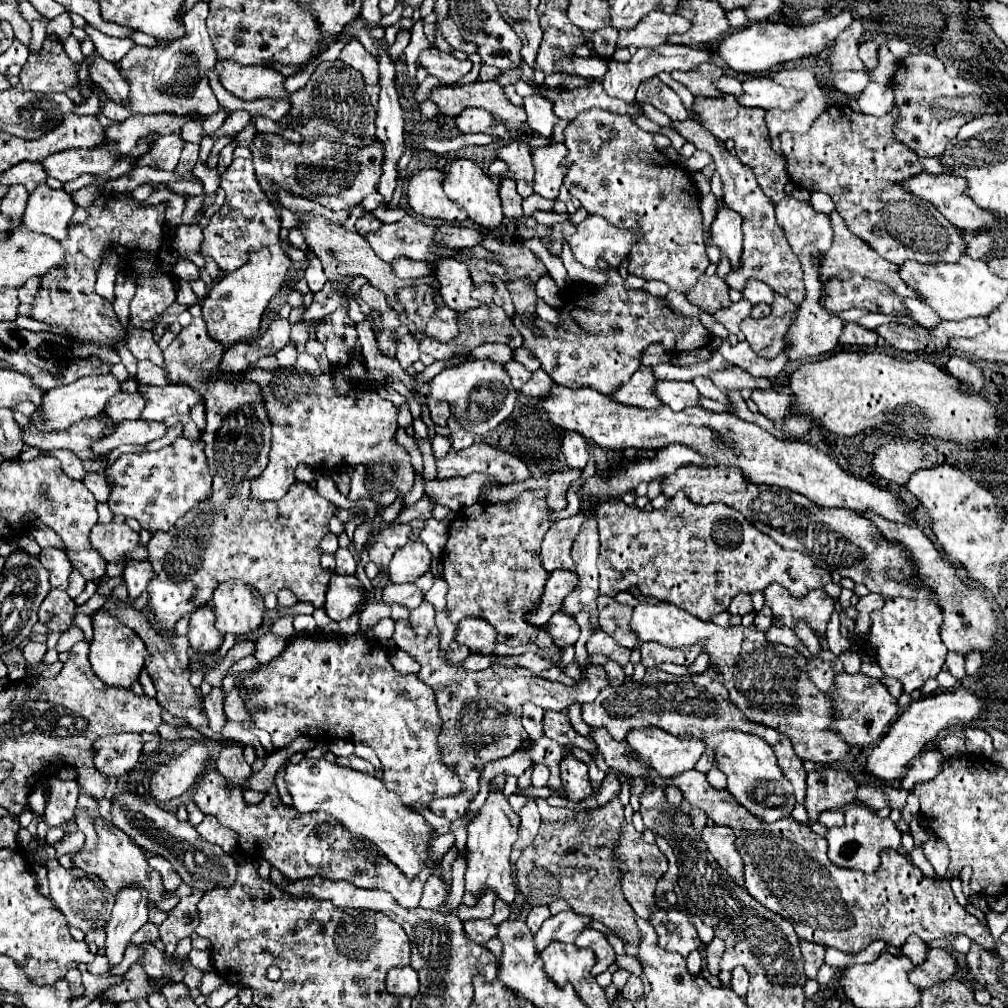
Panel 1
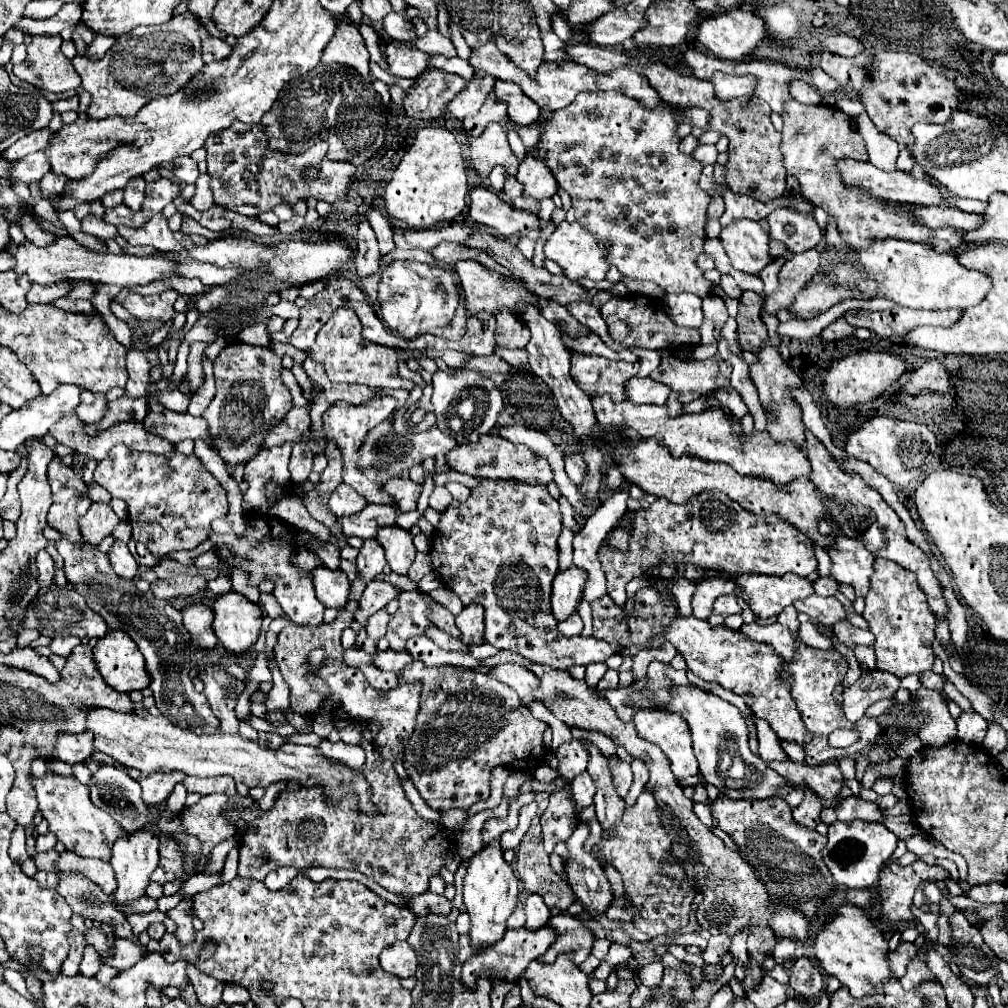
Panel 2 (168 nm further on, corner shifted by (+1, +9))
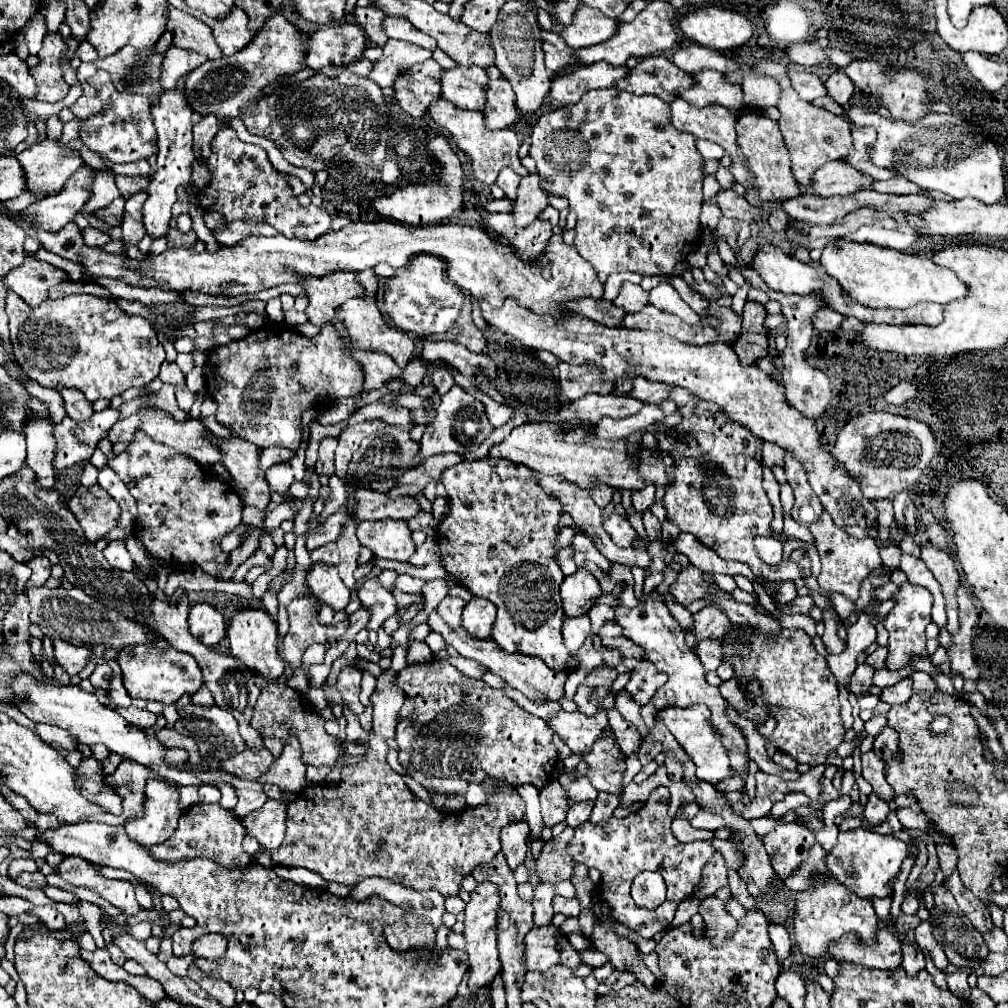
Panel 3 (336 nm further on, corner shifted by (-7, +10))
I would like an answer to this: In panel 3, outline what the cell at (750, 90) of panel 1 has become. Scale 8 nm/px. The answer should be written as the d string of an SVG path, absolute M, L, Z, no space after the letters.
M710 69L710 71L694 73L694 79L698 81L698 85L694 85L694 89L686 89L686 93L682 93L682 99L698 107L716 103L726 107L732 113L740 109L740 101L744 99L742 85L728 83L724 73Z

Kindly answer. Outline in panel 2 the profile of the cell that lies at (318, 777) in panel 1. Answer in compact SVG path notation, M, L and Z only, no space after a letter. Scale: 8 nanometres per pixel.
M94 706L94 710L88 710L86 716L86 728L94 734L94 748L98 752L104 752L106 756L114 758L116 762L136 768L144 774L150 772L170 772L178 770L186 776L198 776L198 778L210 778L210 776L232 776L236 782L244 782L248 788L262 786L266 788L272 782L290 782L296 780L300 786L324 786L326 794L330 796L330 802L336 798L342 798L348 794L348 790L356 792L360 796L360 810L368 816L374 816L374 804L370 802L372 790L364 776L354 774L344 764L334 764L320 756L320 752L312 746L298 746L292 742L282 744L280 748L266 748L258 742L246 740L240 734L202 734L196 736L188 728L180 728L164 716L138 716L136 712L114 712L106 708Z

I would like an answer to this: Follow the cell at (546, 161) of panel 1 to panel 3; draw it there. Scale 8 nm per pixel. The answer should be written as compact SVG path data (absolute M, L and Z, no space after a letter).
M528 173L526 177L522 177L516 207L512 211L518 227L530 225L538 217L538 213L548 205L550 193L542 189L542 181L544 179L540 177L540 173Z

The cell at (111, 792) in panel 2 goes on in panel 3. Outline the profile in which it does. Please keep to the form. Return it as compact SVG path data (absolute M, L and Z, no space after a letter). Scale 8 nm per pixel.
M94 757L84 759L78 767L78 783L82 785L82 793L90 797L90 801L102 805L106 811L120 815L122 813L122 797L116 793L116 787L106 783L106 773L102 763Z

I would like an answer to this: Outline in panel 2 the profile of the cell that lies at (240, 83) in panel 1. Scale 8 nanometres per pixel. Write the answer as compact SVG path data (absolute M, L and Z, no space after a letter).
M206 38L206 42L202 42L202 60L206 64L210 62L216 62L216 60L224 60L230 56L230 46L224 42L224 40L218 40L218 38Z

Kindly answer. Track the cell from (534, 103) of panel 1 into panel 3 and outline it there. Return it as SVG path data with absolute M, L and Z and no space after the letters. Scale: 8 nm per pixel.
M500 77L498 81L488 81L488 85L490 93L484 109L486 125L490 125L490 129L512 127L522 117L522 113L516 107L516 95L514 89L510 87L510 81Z

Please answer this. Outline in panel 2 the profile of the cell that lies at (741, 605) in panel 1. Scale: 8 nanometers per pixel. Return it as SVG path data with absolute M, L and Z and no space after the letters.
M734 594L720 596L712 608L712 614L720 614L720 616L732 616L732 614L740 614L740 612L742 612L742 606L738 604L738 598Z

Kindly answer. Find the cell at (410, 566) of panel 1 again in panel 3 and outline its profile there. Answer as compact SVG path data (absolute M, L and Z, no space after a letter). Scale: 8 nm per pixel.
M360 521L358 539L382 559L408 561L416 551L406 521Z

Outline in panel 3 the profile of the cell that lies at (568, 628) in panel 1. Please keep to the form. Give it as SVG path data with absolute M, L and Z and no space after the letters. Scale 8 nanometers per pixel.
M588 615L564 617L562 635L564 635L564 645L566 645L566 649L570 649L570 653L578 651L578 647L584 643L588 633L590 633L590 617Z

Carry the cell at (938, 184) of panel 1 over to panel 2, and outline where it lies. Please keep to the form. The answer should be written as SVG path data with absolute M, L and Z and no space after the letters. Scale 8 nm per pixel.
M852 158L838 160L836 170L838 170L842 182L846 182L848 186L866 190L868 194L876 194L876 196L882 198L882 200L892 200L892 202L914 202L914 204L926 204L926 206L942 204L940 186L930 184L928 178L920 178L920 180L916 180L916 178L912 178L910 174L900 172L900 170L884 172L884 170L878 170L876 166L872 166L870 162L858 162L858 160L852 160Z

